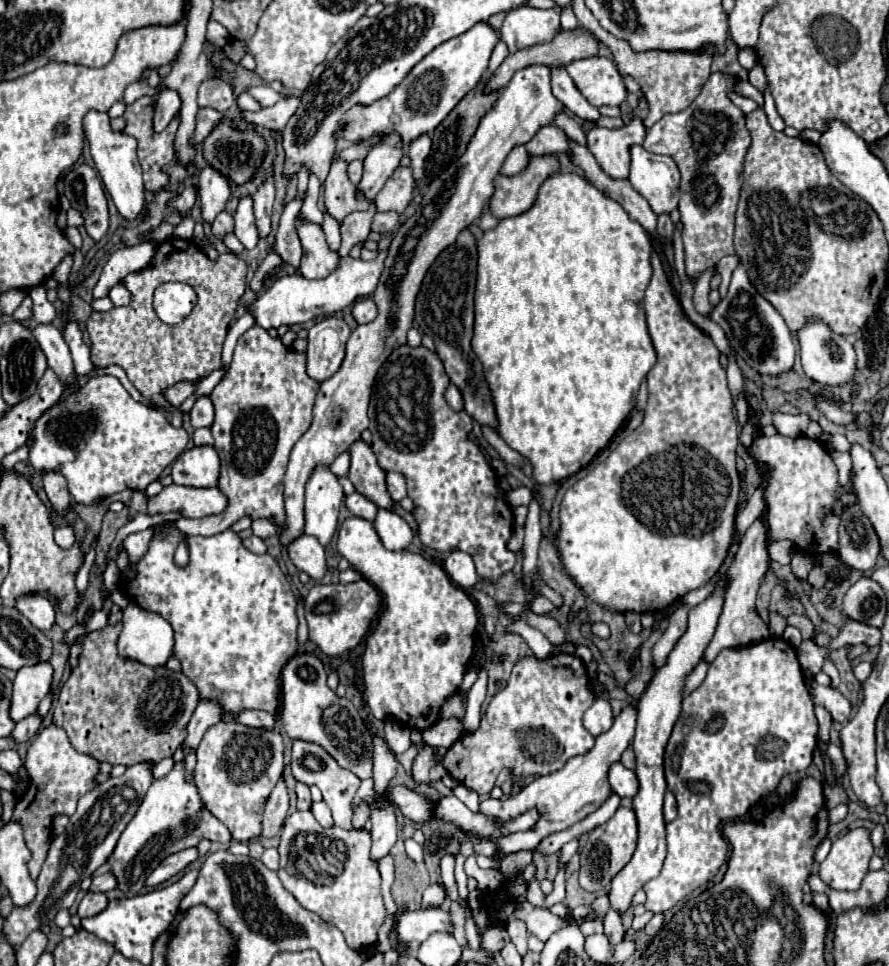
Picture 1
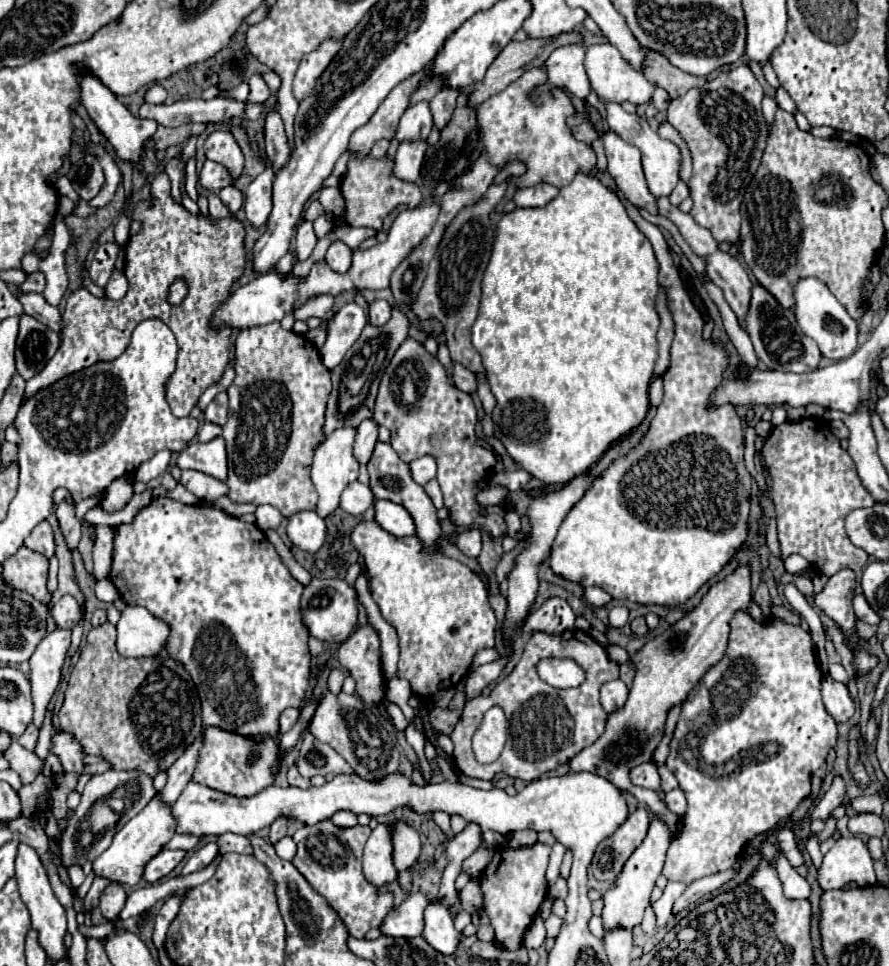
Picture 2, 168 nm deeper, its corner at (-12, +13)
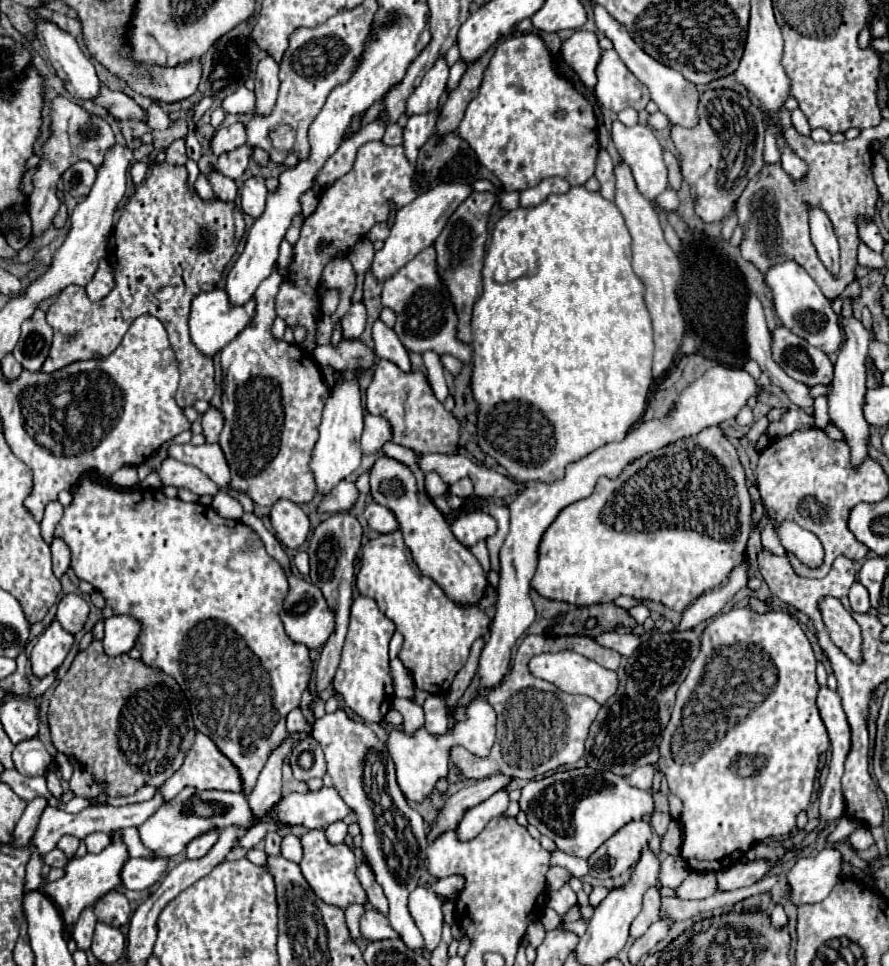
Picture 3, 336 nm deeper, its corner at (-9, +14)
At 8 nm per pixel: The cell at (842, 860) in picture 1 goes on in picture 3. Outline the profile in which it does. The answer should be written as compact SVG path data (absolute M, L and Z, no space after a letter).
M824 848L814 858L798 858L786 874L792 904L822 902L840 880L840 864L842 856L834 848Z

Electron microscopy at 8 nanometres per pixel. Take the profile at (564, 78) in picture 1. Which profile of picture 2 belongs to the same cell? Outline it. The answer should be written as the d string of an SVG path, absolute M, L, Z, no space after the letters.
M605 101L605 109L607 109L607 123L609 123L611 131L615 131L623 141L635 145L641 151L643 171L645 171L649 191L655 197L669 197L671 191L675 189L675 185L679 183L679 169L681 169L681 151L679 151L679 147L671 141L661 139L657 135L657 131L653 131L643 117L639 117L637 113L627 113L619 103L607 103Z

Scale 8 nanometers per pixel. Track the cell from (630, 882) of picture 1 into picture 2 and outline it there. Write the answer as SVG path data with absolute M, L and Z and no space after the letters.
M653 815L651 825L649 825L649 833L647 833L645 841L633 851L633 855L623 865L623 871L617 877L617 881L603 895L603 901L605 901L605 907L603 907L605 929L611 929L611 927L633 929L635 925L641 923L643 913L649 907L649 895L651 895L651 889L655 887L655 879L661 875L669 841L671 841L669 825L659 815Z

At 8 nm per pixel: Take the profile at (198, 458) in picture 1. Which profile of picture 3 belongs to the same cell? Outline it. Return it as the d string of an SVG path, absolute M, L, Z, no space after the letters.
M170 444L168 456L178 462L200 468L218 488L226 488L230 484L230 468L218 444Z

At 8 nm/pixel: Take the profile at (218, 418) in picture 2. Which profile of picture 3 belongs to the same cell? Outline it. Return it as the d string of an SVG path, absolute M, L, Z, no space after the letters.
M208 408L208 412L202 416L202 430L204 430L204 438L208 444L218 442L222 426L224 426L224 418L222 418L220 410Z

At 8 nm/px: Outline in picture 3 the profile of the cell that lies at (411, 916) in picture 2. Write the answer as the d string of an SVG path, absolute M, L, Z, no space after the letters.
M366 910L360 918L360 934L364 940L374 942L374 940L386 940L386 938L396 938L398 934L390 928L390 922L386 916L382 916L376 910Z

